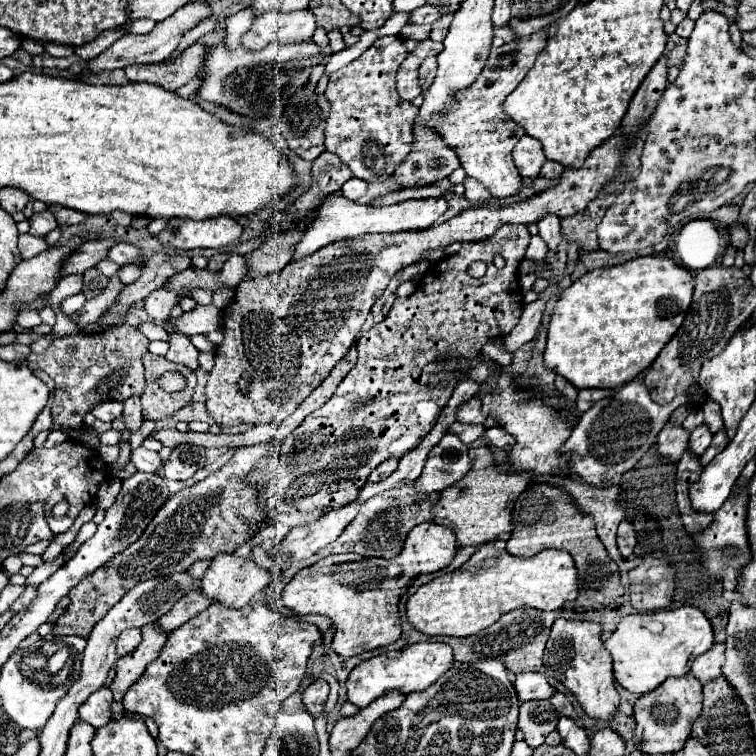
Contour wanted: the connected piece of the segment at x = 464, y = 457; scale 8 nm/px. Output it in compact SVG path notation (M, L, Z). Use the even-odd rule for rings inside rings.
M446 434L428 454L424 472L416 482L416 500L420 502L420 494L440 492L452 486L456 480L460 480L460 476L464 476L464 472L468 472L470 466L472 462L468 458L468 446L464 446L456 434Z

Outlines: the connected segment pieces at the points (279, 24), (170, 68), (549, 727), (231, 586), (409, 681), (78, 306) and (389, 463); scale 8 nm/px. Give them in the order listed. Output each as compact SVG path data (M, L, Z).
M300 10L292 14L266 12L264 16L260 16L260 20L254 20L252 28L244 34L242 46L248 52L258 52L272 42L304 42L312 38L316 30L314 22L316 20L310 10Z
M196 40L174 60L158 64L132 64L126 66L124 72L130 82L152 82L166 90L178 90L200 72L200 68L204 66L206 52L208 46L202 40Z
M528 700L520 706L520 720L518 728L524 732L526 744L538 748L544 744L546 736L556 730L558 712L550 704L550 700Z
M220 554L216 556L216 560L212 560L208 572L202 578L202 594L208 596L210 600L214 600L214 604L222 604L226 608L242 608L248 604L248 600L252 600L268 582L270 582L272 574L264 568L260 568L258 564L254 564L248 558L236 558L234 554Z
M420 642L410 644L396 652L382 652L378 656L372 656L364 662L360 662L348 676L346 688L348 688L348 700L356 704L358 708L366 708L376 698L388 694L388 692L400 692L410 694L416 690L426 690L432 686L448 668L452 666L452 648L446 642Z
M80 292L80 294L74 294L74 296L68 296L64 302L62 302L62 306L60 306L60 310L66 314L66 316L70 316L72 312L76 312L76 310L82 310L82 306L84 306L84 302L86 302L86 298L84 298L84 294Z
M388 458L388 460L384 460L380 466L376 466L372 470L372 474L368 476L368 482L380 482L380 480L388 478L396 468L398 468L398 460L396 458Z

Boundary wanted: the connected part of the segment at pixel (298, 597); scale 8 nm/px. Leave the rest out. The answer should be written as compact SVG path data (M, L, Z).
M422 522L408 532L400 556L390 560L338 554L336 558L326 558L308 568L302 568L282 590L282 602L294 614L328 616L336 628L332 650L340 656L356 656L398 640L402 632L398 598L406 592L412 578L448 566L454 554L454 532L434 522Z

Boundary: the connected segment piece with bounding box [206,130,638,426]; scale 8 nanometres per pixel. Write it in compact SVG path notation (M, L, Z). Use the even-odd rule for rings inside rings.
M618 130L612 138L608 138L604 144L594 148L582 168L566 168L556 184L552 188L546 188L526 200L514 202L512 206L504 206L498 210L492 208L468 208L460 212L454 218L448 218L446 222L432 226L428 230L410 230L410 232L394 232L394 234L374 234L364 236L360 240L340 240L332 242L326 248L316 250L312 256L290 262L284 270L270 276L258 276L242 280L236 288L234 298L226 304L222 310L222 332L224 340L216 348L214 368L210 370L208 384L206 384L206 408L208 416L216 420L222 426L236 426L236 424L260 424L260 422L282 422L288 418L330 374L330 370L336 366L336 362L348 352L348 348L356 342L360 326L364 324L372 304L378 296L382 296L382 290L388 286L390 278L400 272L402 268L416 264L420 260L428 260L428 264L440 262L444 258L444 250L452 242L476 242L490 238L500 226L504 224L528 224L534 220L540 220L544 212L556 212L560 218L574 216L582 212L590 200L598 196L598 192L618 176L624 168L624 158L628 154L630 144L638 138L636 134L624 134ZM240 378L250 378L250 386L246 392L238 388Z

